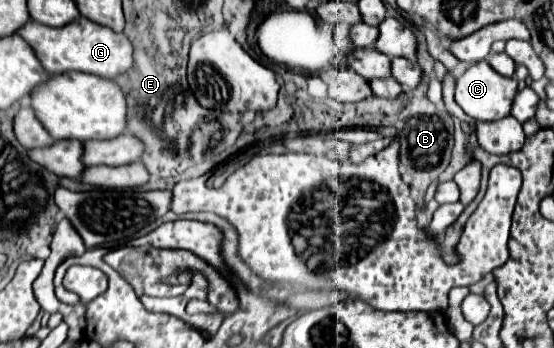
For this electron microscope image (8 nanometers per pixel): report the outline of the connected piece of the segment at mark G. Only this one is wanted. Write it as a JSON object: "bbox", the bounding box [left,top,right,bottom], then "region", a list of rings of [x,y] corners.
{"bbox":[17,16,133,78],"region":[[[79,16],[75,24],[67,24],[67,28],[47,28],[45,24],[31,20],[31,24],[19,28],[17,34],[23,36],[31,48],[35,48],[35,56],[39,56],[39,62],[43,62],[43,68],[49,74],[79,70],[103,78],[115,78],[127,72],[133,64],[133,46],[125,34],[113,32],[111,28],[99,26],[83,16]]]}

